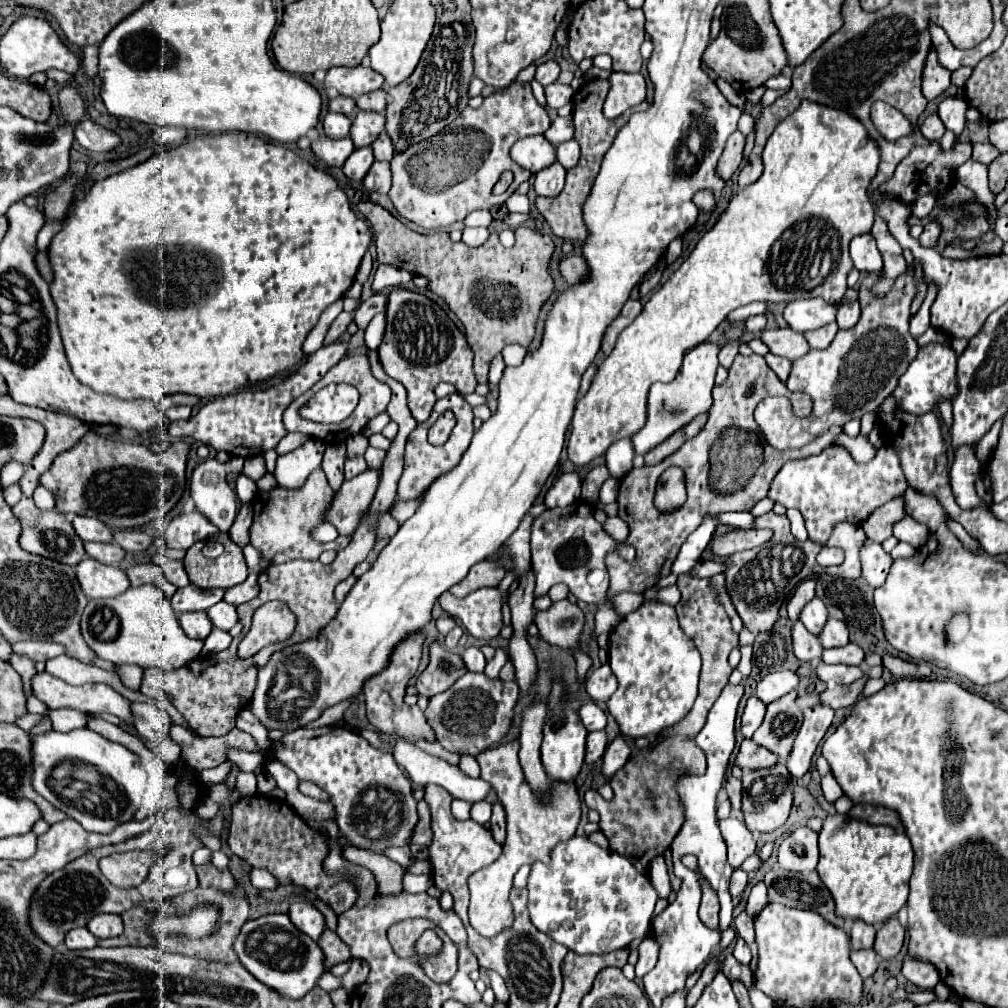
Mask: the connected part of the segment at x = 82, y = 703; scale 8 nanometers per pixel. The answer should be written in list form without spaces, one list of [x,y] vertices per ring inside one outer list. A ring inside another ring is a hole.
[[[40,672],[32,678],[32,690],[48,708],[74,708],[86,714],[108,712],[122,720],[132,718],[130,702],[106,684],[72,686],[48,672]]]

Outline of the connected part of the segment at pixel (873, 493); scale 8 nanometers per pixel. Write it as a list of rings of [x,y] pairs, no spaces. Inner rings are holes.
[[[828,446],[818,456],[808,456],[802,460],[790,460],[776,474],[768,498],[774,502],[796,508],[802,512],[810,540],[824,544],[834,528],[834,524],[846,520],[852,524],[862,524],[878,506],[888,500],[902,498],[908,488],[906,478],[900,468],[900,460],[892,446],[882,446],[876,458],[868,464],[858,464],[842,446]]]

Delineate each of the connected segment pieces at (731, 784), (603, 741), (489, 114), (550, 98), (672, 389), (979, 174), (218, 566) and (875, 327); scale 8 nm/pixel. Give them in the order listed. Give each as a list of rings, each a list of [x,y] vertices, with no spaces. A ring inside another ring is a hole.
[[[728,776],[726,778],[726,792],[730,796],[730,802],[732,802],[732,808],[740,808],[740,792],[742,792],[742,784],[740,784],[740,778],[734,778],[734,776]]]
[[[604,730],[590,732],[588,740],[586,740],[586,764],[598,762],[602,758],[606,746],[608,746],[608,738],[606,738]]]
[[[512,82],[502,92],[494,92],[484,98],[480,108],[474,110],[468,106],[454,120],[454,124],[448,124],[430,140],[414,144],[396,154],[390,162],[392,188],[388,196],[400,216],[426,230],[462,222],[472,210],[490,210],[492,206],[502,206],[516,192],[516,188],[532,176],[530,170],[518,166],[510,158],[512,144],[530,134],[544,134],[548,128],[548,112],[534,98],[530,84]],[[504,170],[514,174],[514,182],[502,196],[494,196],[492,188]]]
[[[552,82],[548,86],[544,86],[544,96],[546,96],[546,104],[552,108],[562,108],[564,104],[568,104],[574,96],[572,86],[560,84],[560,82]]]
[[[702,342],[690,352],[686,352],[682,360],[682,368],[674,382],[670,384],[654,384],[650,388],[648,396],[648,422],[646,426],[632,438],[636,454],[646,454],[660,442],[664,442],[670,434],[674,434],[678,428],[684,428],[690,420],[694,420],[698,414],[710,410],[712,406],[712,386],[714,386],[714,376],[718,368],[718,352],[720,346],[712,342]]]
[[[966,160],[962,166],[958,166],[956,178],[964,186],[968,186],[970,190],[976,192],[980,204],[986,208],[987,217],[993,230],[998,214],[994,205],[994,194],[990,194],[990,188],[988,188],[988,166],[978,164],[974,160]]]
[[[218,534],[212,538],[224,546],[224,552],[218,558],[206,558],[202,548],[206,542],[196,542],[184,558],[184,568],[190,576],[190,582],[198,588],[232,588],[242,584],[248,578],[248,566],[242,554],[242,548],[236,546],[228,534]]]
[[[882,272],[866,274],[860,282],[858,292],[862,316],[858,324],[840,330],[826,350],[810,350],[806,356],[794,360],[792,372],[786,380],[792,392],[806,392],[812,396],[816,414],[828,414],[832,424],[838,426],[878,410],[884,398],[894,392],[898,378],[918,354],[918,344],[908,332],[912,318],[910,304],[918,294],[918,278],[904,272],[894,280],[894,288],[886,296],[874,296],[870,294],[870,284],[874,284],[878,276],[882,276]]]

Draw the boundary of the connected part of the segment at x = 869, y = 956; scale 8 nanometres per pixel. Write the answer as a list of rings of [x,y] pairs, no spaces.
[[[872,948],[866,952],[850,952],[850,958],[862,978],[874,976],[874,972],[878,968],[878,960],[876,960],[876,952]]]

